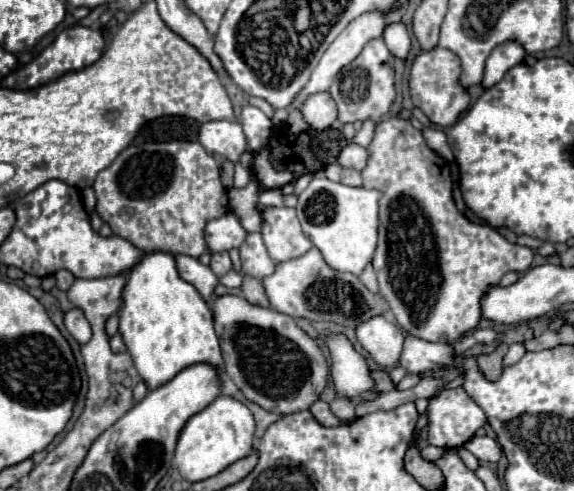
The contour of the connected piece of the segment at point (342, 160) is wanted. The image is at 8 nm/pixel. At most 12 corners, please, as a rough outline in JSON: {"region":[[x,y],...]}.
{"region":[[345,145],[337,157],[339,167],[361,171],[367,149]]}

